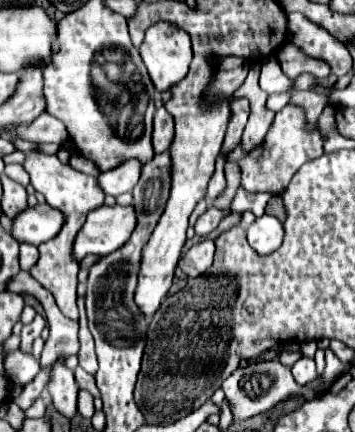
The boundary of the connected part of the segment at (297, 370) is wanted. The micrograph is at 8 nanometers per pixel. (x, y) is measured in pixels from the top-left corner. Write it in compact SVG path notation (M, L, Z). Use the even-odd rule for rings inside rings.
M300 358L294 366L292 366L292 374L294 374L294 380L300 384L300 386L306 386L310 382L314 382L318 378L318 372L316 372L316 366L314 366L314 360L312 358Z

